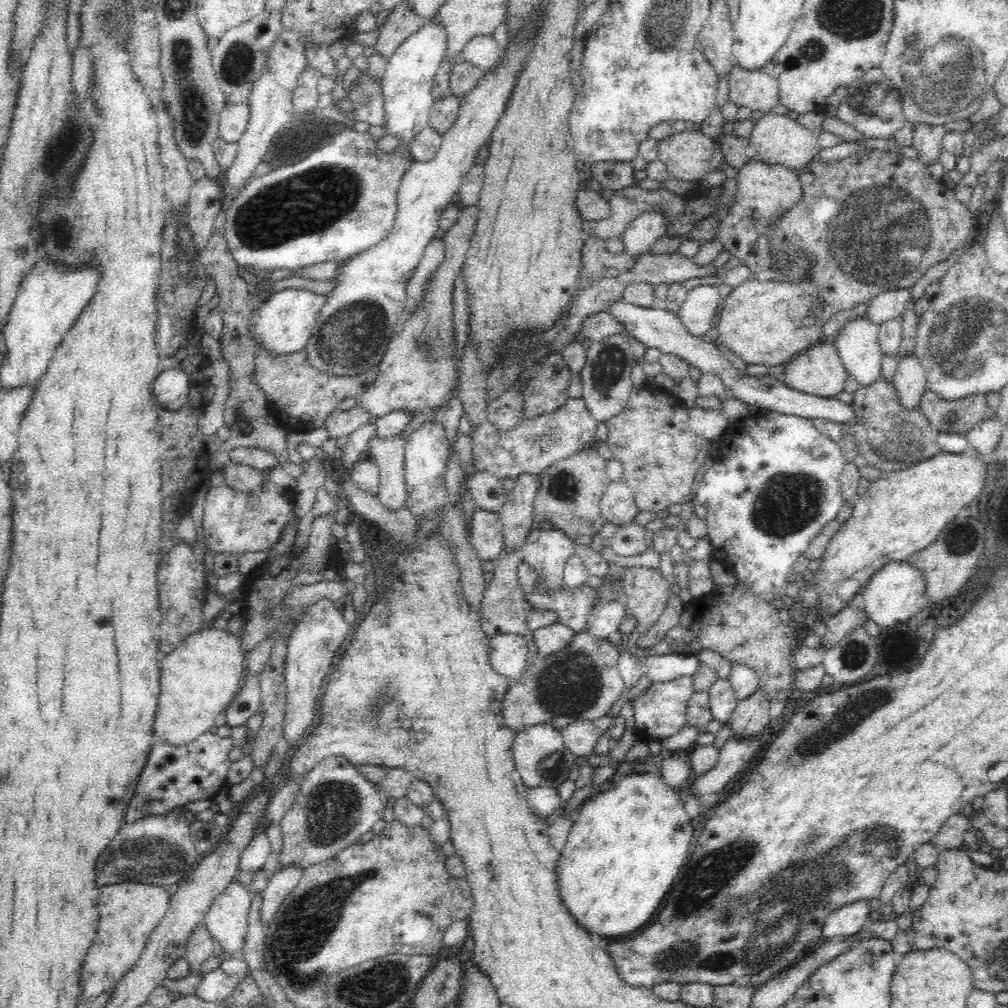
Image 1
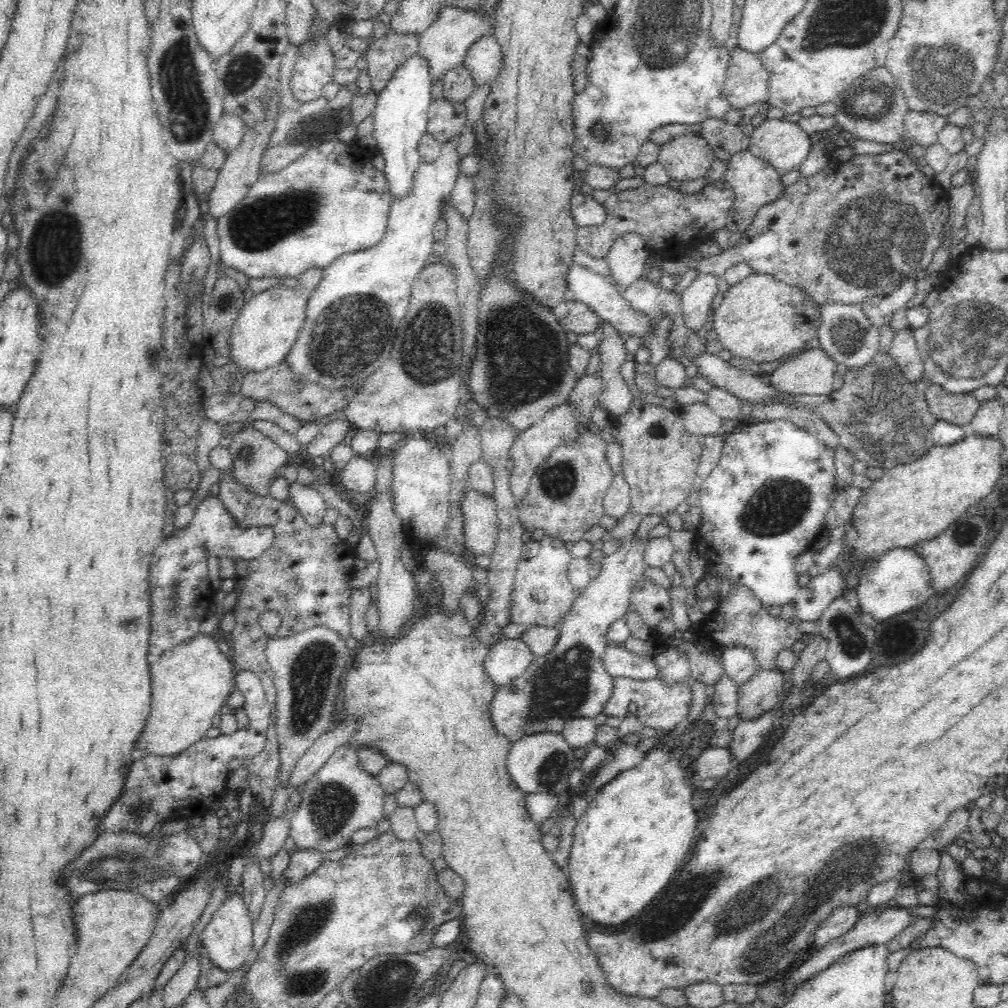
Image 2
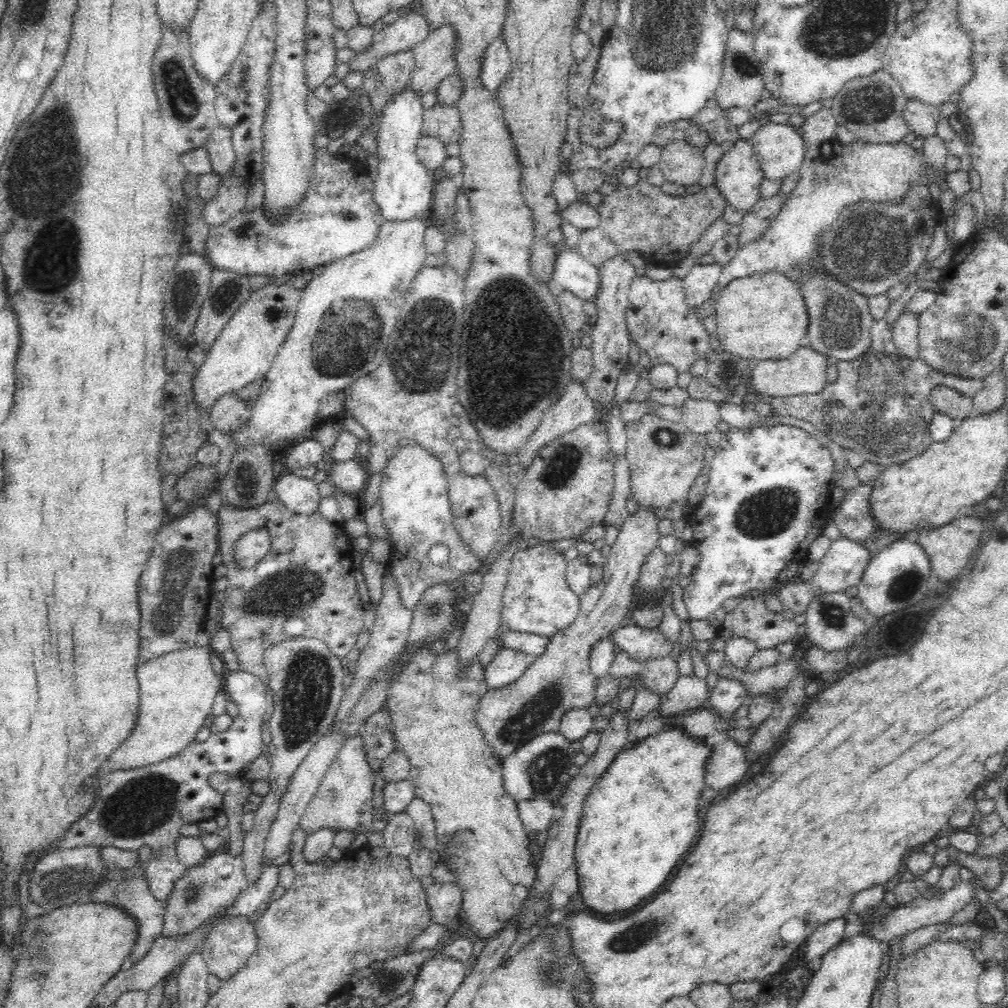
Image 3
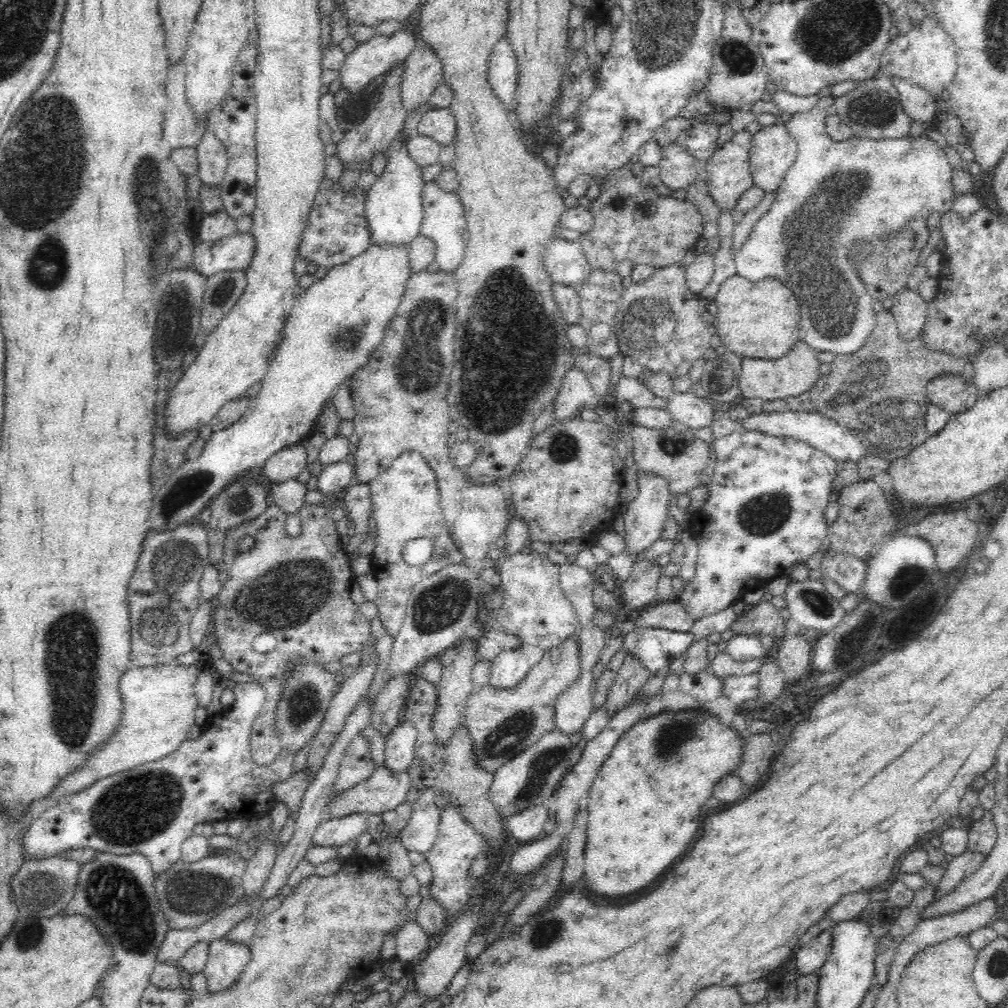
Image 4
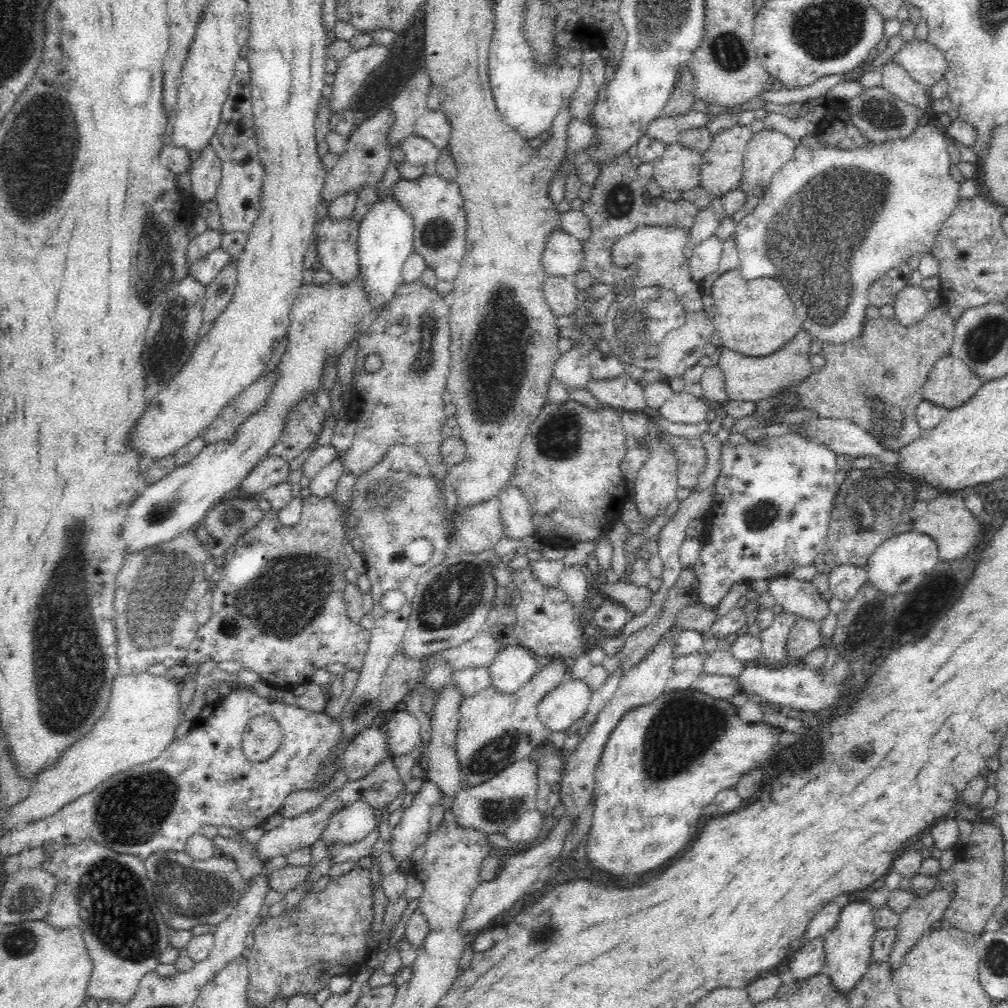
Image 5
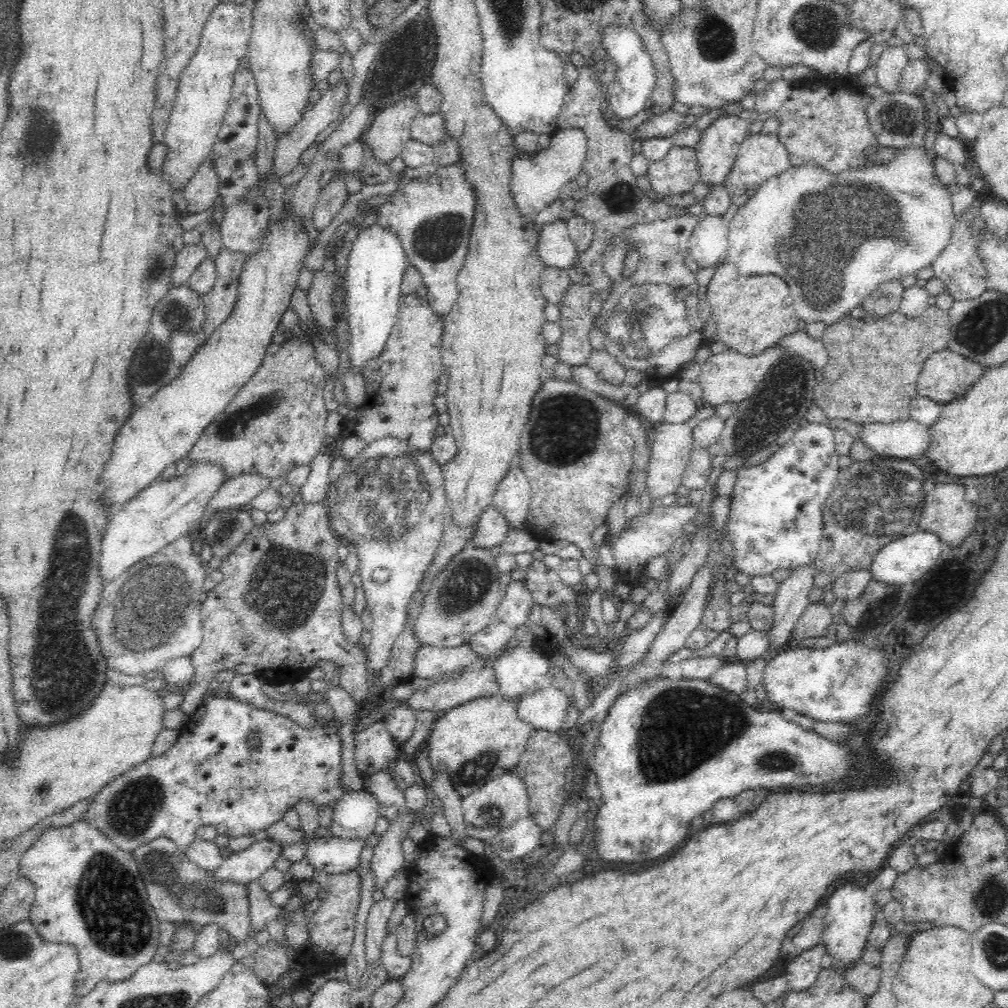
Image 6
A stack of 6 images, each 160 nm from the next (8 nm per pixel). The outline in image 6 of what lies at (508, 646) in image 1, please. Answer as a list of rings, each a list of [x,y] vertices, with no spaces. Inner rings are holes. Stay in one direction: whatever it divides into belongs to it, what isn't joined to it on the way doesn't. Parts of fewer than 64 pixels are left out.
[[[512,648],[500,654],[492,667],[499,682],[499,693],[511,699],[528,692],[538,676],[548,672],[548,660],[540,652]]]

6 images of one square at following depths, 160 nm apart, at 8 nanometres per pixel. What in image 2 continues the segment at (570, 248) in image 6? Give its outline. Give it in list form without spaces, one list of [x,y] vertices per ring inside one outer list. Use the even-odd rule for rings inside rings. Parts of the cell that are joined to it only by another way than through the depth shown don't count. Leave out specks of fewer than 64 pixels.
[[[572,262],[564,274],[564,279],[566,279],[567,292],[571,298],[586,304],[601,318],[602,322],[610,323],[618,332],[626,336],[638,334],[641,337],[650,328],[650,317],[633,310],[629,302],[624,300],[623,295],[616,290],[609,276],[594,273],[589,267]]]

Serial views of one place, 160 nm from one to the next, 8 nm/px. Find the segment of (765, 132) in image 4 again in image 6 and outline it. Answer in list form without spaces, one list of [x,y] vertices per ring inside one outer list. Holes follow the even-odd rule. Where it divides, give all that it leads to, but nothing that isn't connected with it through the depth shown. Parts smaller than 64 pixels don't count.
[[[755,128],[753,133],[744,142],[740,143],[735,164],[723,185],[726,187],[728,195],[730,195],[730,202],[739,207],[746,204],[748,198],[754,196],[763,182],[786,172],[790,168],[791,163],[786,147],[780,142],[777,135],[762,134]]]

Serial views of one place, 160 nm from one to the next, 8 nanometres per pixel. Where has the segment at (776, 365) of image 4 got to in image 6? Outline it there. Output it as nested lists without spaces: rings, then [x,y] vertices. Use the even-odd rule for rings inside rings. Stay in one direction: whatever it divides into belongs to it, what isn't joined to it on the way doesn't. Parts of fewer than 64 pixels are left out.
[[[727,347],[720,354],[712,354],[704,363],[700,364],[700,376],[696,380],[700,389],[702,389],[702,394],[700,394],[702,399],[699,404],[703,406],[708,404],[715,407],[725,402],[742,402],[756,390],[756,385],[766,376],[766,372],[787,353],[792,352],[770,347],[762,350],[760,354],[744,355]]]

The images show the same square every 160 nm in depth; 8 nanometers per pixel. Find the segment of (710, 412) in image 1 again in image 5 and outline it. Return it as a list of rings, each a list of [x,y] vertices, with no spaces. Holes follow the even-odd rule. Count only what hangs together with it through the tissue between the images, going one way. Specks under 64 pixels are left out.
[[[682,391],[672,393],[658,411],[662,418],[670,422],[696,424],[706,418],[706,412],[711,406],[705,399]]]

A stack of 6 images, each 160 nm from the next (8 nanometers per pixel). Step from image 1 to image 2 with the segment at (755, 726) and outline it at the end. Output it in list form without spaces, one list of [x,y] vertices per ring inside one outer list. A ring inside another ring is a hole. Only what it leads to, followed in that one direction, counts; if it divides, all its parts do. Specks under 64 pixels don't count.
[[[760,668],[743,684],[738,685],[741,719],[756,718],[771,711],[783,696],[784,671]]]

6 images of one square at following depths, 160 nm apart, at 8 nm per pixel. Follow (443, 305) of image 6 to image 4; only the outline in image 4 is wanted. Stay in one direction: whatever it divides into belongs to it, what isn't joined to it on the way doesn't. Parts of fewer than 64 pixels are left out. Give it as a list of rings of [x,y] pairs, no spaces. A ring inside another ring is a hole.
[[[435,180],[424,182],[422,184],[422,210],[424,214],[419,234],[434,241],[436,245],[435,262],[440,271],[452,273],[462,262],[469,237],[465,210],[459,196],[455,192],[442,190]]]

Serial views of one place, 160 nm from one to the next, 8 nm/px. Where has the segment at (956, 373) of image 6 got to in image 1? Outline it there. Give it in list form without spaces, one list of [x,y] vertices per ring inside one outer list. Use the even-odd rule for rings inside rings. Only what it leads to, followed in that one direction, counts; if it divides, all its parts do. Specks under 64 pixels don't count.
[[[928,389],[922,392],[918,407],[934,430],[956,434],[967,433],[980,420],[996,413],[986,404],[984,394],[970,394],[950,401]]]

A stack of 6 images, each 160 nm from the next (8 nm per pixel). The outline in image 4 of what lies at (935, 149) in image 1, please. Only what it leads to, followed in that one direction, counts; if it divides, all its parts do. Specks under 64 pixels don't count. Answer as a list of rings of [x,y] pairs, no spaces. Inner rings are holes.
[[[897,76],[890,77],[892,85],[898,92],[900,103],[913,121],[922,122],[930,127],[935,119],[937,99],[924,88],[912,84]]]

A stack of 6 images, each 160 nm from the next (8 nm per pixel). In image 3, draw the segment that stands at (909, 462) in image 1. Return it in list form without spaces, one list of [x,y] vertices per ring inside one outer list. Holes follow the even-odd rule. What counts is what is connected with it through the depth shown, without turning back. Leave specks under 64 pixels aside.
[[[885,318],[876,320],[872,325],[868,350],[852,360],[835,360],[834,363],[837,367],[837,378],[834,382],[827,382],[820,392],[787,397],[765,397],[765,399],[773,408],[774,414],[793,416],[811,422],[822,435],[839,444],[842,450],[849,448],[865,461],[878,462],[886,467],[924,452],[933,442],[929,436],[929,424],[934,408],[929,402],[929,392],[934,386],[946,385],[972,397],[982,388],[980,379],[946,374],[932,368],[919,356],[916,358],[904,356],[893,343],[893,330]]]

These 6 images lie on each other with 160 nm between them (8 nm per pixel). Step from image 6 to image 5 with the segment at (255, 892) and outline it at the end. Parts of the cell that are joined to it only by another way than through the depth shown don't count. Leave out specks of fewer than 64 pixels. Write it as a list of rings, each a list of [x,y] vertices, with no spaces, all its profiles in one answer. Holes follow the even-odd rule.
[[[217,834],[213,838],[213,845],[214,855],[221,854],[236,861],[242,878],[247,882],[246,886],[254,877],[262,874],[263,862],[258,859],[254,851],[254,843],[249,843],[247,840],[237,841]]]

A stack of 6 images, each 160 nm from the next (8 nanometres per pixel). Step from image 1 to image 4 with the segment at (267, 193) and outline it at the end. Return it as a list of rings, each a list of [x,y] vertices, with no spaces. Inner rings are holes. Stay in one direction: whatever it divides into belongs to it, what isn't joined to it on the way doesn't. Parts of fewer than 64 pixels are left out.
[[[324,179],[319,186],[309,212],[297,258],[306,258],[329,270],[362,254],[370,245],[370,231],[366,223],[365,202],[367,192],[356,186],[351,193],[342,192],[338,185]],[[238,233],[194,247],[193,268],[206,278],[217,272],[242,270],[254,256],[252,233]]]

